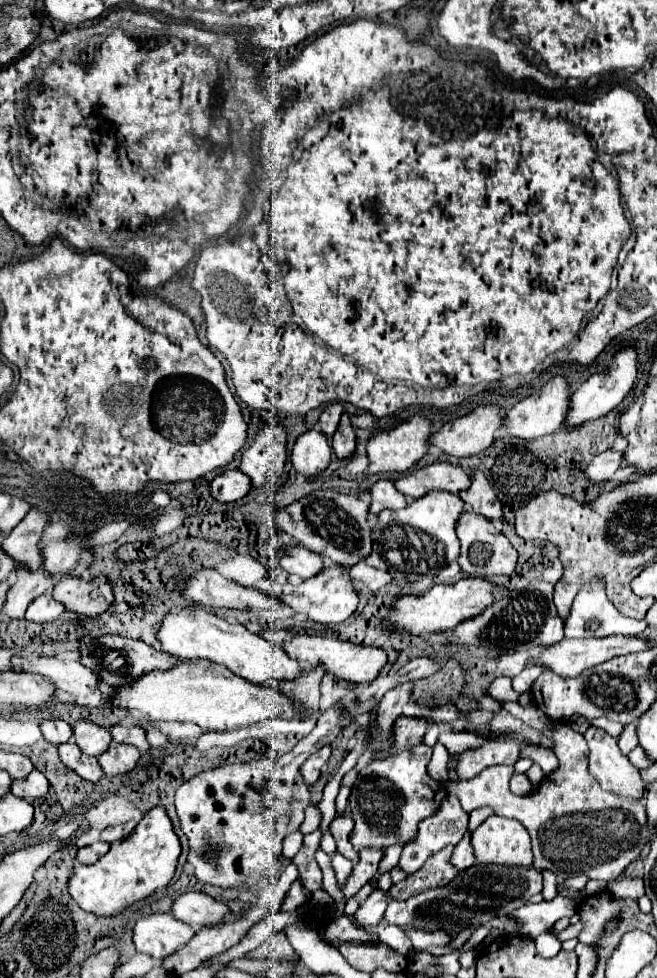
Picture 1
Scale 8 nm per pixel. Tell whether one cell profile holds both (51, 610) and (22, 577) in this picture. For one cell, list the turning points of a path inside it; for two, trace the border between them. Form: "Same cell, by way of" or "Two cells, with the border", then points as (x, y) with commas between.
Two cells, with the border (25, 619), (25, 614), (27, 608), (30, 606), (30, 603), (33, 603), (34, 599), (37, 599), (40, 595), (43, 595), (45, 592), (50, 591)

